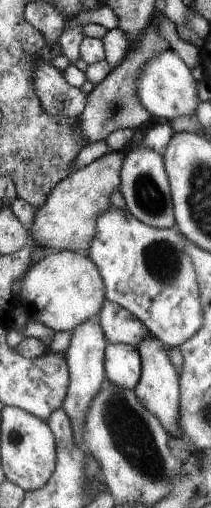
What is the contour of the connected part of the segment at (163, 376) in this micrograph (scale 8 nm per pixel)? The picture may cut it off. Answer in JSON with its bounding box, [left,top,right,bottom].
[132,332,180,436]

